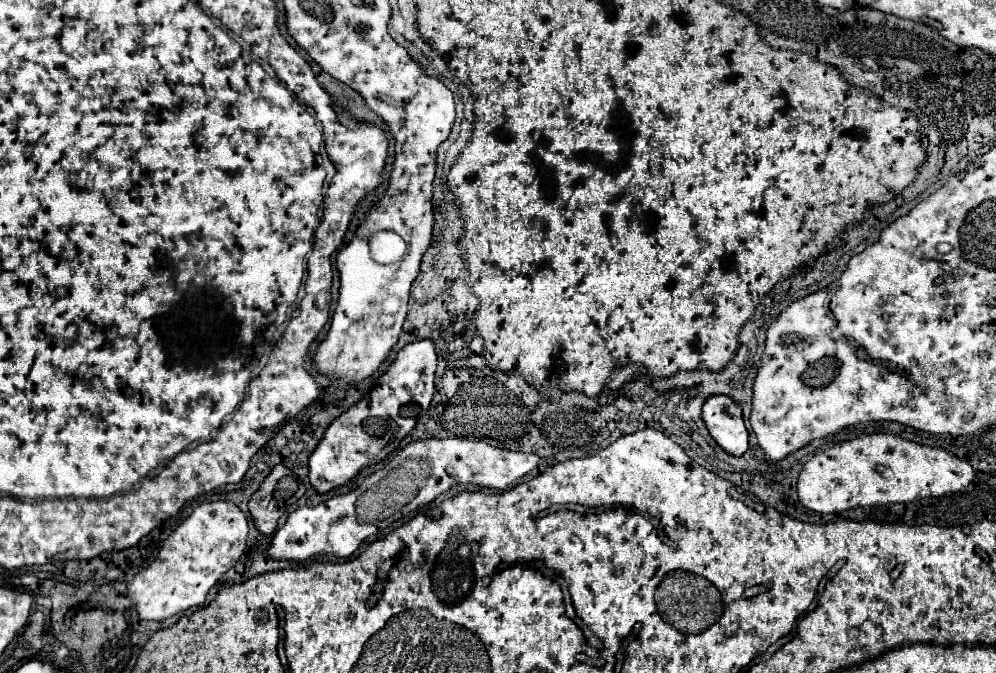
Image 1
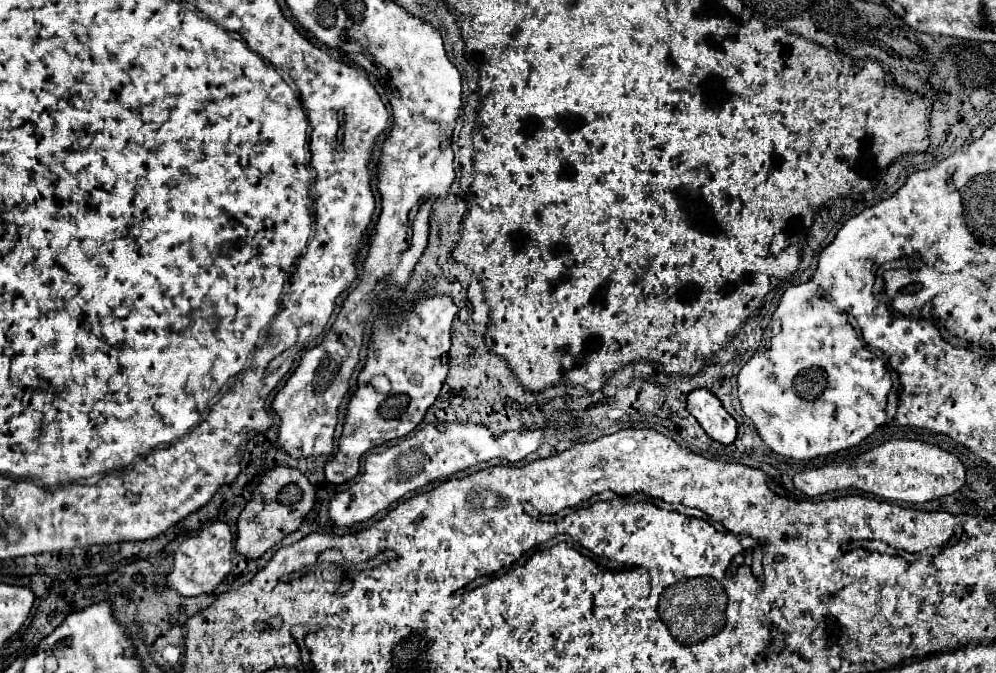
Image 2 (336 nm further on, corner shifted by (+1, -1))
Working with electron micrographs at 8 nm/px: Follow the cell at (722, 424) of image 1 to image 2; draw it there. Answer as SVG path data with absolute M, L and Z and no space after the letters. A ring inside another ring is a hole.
M693 390L687 396L687 410L697 418L701 428L713 440L721 444L731 444L735 440L737 422L709 390Z

